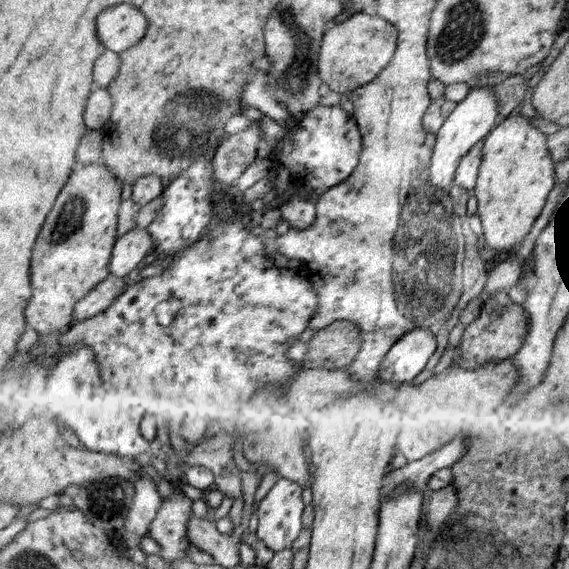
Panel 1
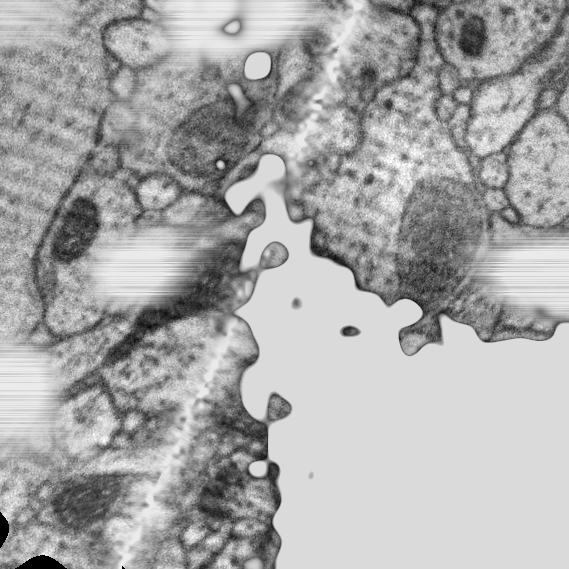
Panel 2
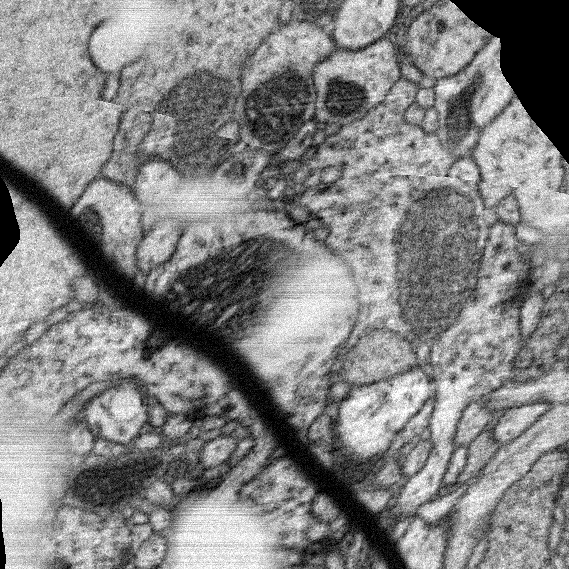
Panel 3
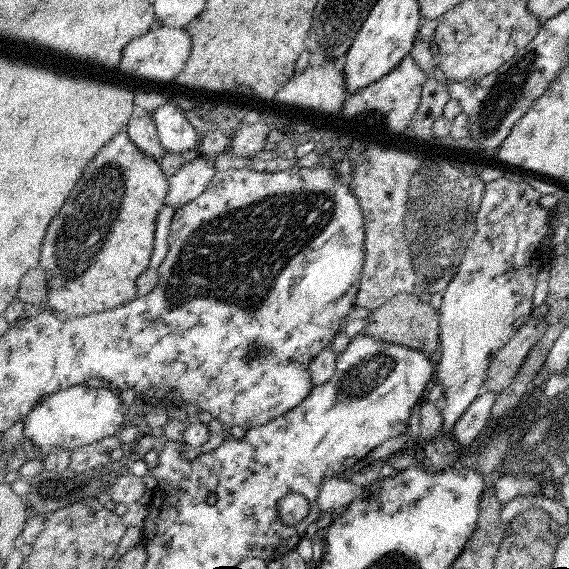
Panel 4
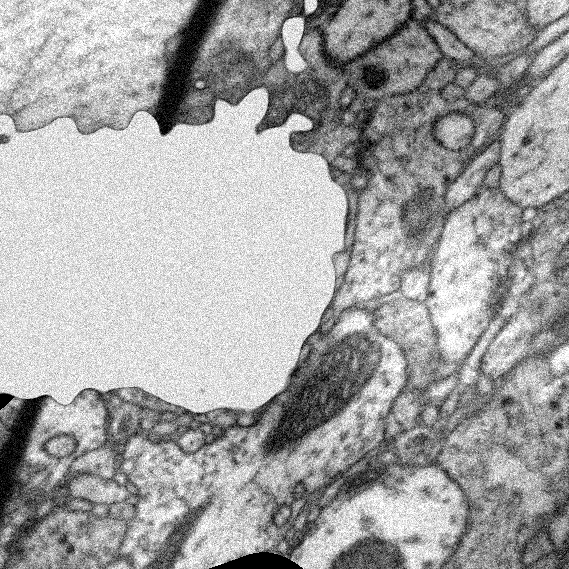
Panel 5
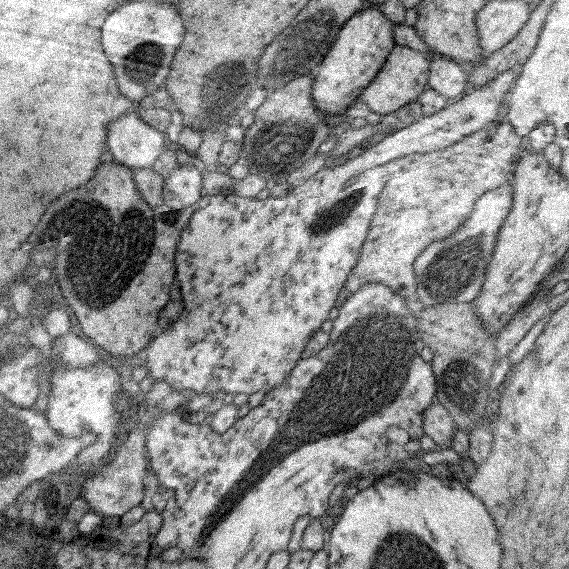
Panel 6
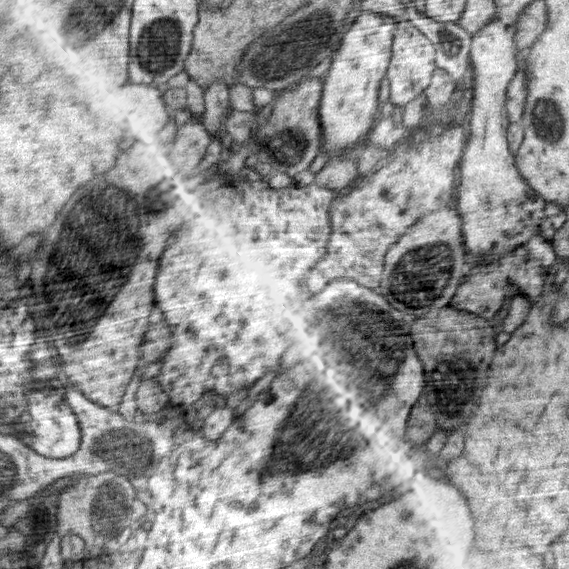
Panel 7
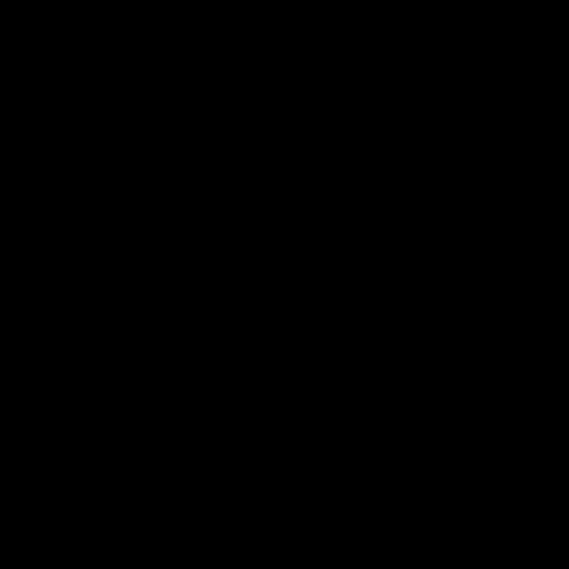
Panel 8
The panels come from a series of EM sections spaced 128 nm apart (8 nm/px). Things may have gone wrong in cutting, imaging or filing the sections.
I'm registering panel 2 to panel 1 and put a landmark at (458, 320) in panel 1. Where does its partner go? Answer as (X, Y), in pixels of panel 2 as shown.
(465, 305)

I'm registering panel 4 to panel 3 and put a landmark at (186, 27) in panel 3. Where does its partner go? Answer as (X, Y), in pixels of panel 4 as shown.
(212, 53)

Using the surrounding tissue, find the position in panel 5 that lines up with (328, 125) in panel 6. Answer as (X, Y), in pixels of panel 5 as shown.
(340, 103)

